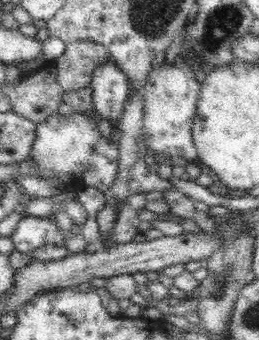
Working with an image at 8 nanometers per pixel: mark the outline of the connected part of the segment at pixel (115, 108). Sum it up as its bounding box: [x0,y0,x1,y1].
[90,60,128,129]

